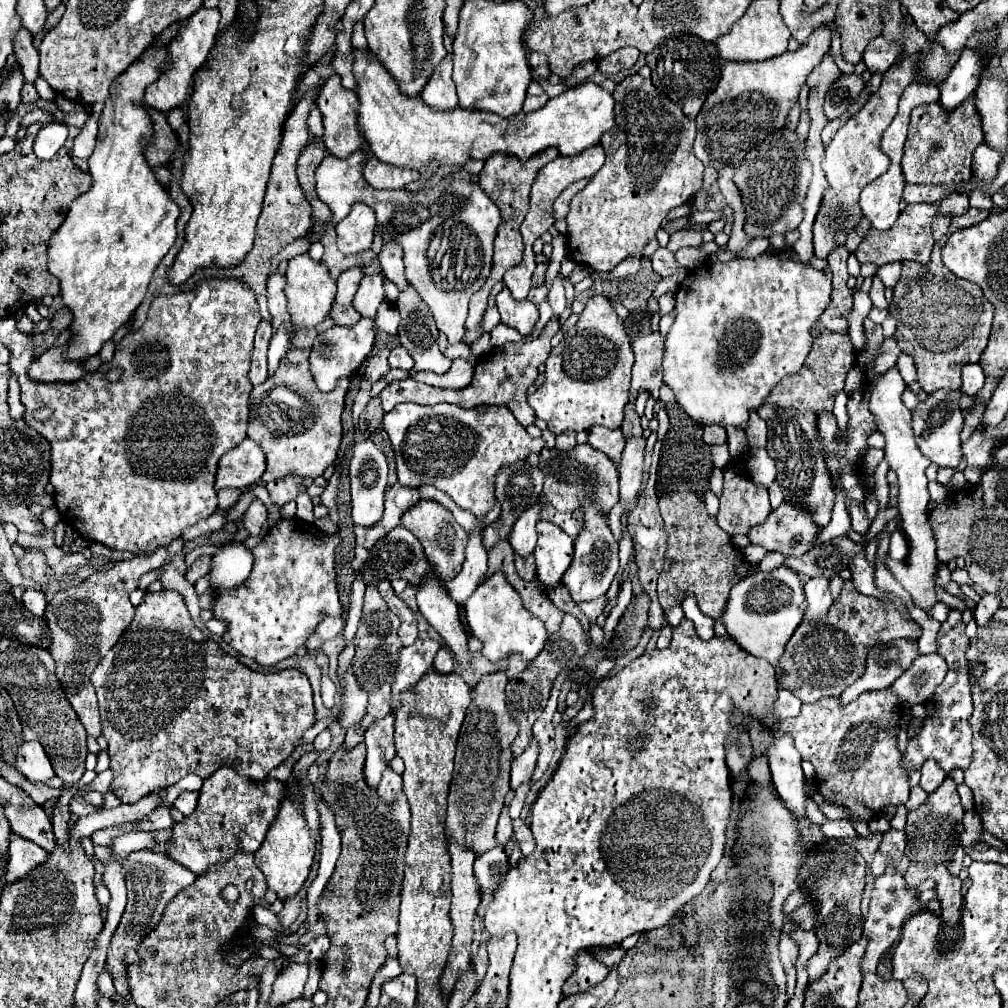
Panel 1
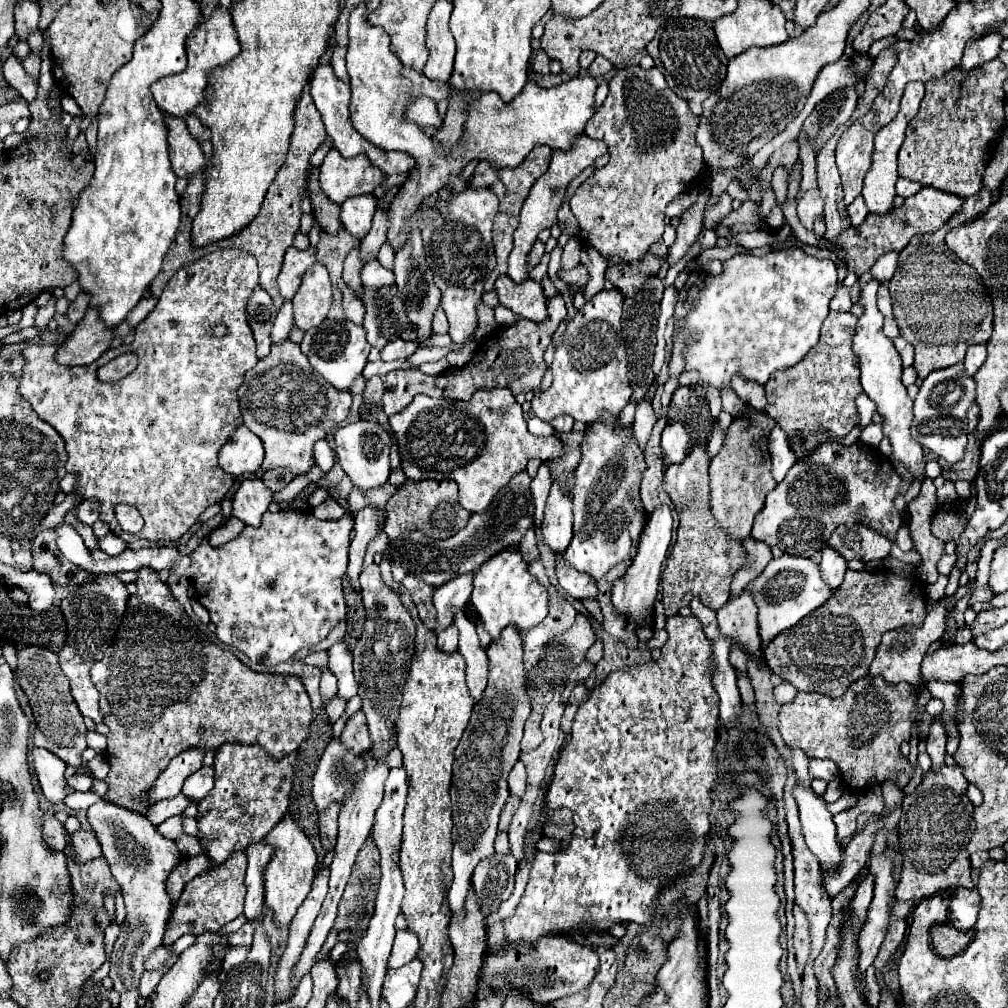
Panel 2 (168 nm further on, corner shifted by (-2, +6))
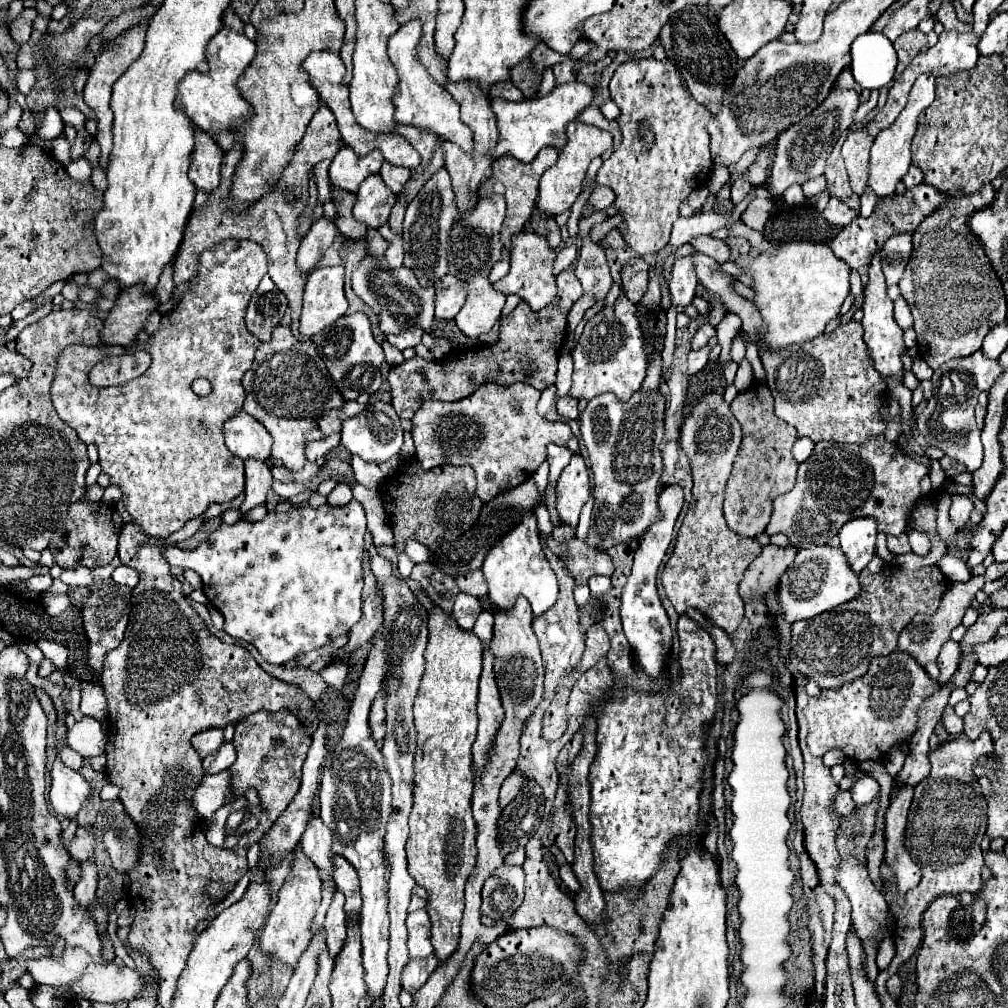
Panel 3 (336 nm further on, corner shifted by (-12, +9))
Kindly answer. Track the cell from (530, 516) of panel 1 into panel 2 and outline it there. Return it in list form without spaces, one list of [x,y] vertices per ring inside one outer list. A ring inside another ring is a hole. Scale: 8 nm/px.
[[[542,462],[536,478],[532,480],[532,496],[534,496],[534,528],[540,526],[542,522],[542,514],[544,514],[544,504],[548,498],[548,490],[552,486],[550,480],[550,472],[548,472],[548,462]]]

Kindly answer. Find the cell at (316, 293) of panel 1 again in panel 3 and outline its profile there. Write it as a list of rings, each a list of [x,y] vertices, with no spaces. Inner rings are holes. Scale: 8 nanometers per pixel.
[[[344,265],[314,269],[308,275],[304,289],[300,333],[306,337],[316,335],[340,319],[346,309],[348,299],[344,295]]]

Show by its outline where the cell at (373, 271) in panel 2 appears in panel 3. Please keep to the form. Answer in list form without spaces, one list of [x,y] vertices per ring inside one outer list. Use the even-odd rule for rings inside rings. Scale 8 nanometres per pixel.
[[[384,223],[380,229],[380,235],[388,241],[388,249],[384,253],[388,265],[392,265],[394,269],[402,265],[402,259],[404,259],[404,249],[402,249],[402,233],[394,233],[392,227],[388,223]]]

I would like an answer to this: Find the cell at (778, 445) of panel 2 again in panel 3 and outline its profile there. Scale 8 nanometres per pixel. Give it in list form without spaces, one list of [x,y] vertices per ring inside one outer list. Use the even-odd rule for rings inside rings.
[[[798,439],[798,441],[794,443],[794,449],[792,449],[794,459],[796,459],[798,463],[806,461],[806,459],[812,455],[812,449],[814,449],[814,443],[812,443],[810,439]]]

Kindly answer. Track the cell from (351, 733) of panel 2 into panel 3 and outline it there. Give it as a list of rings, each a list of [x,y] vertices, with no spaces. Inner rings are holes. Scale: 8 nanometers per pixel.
[[[382,689],[374,703],[372,703],[372,711],[370,711],[370,729],[372,729],[372,737],[376,741],[380,741],[386,733],[386,711],[384,711],[384,703],[386,703],[386,691]]]

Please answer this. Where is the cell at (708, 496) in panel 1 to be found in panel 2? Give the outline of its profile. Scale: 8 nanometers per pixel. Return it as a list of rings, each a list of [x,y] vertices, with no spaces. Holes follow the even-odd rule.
[[[715,420],[713,424],[712,437],[707,447],[710,459],[712,459],[720,451],[723,442],[724,442],[724,437],[722,431],[720,430],[718,420]]]

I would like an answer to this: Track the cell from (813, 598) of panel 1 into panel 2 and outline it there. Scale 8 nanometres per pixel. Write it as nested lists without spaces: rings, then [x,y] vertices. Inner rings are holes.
[[[824,548],[822,550],[822,562],[820,562],[820,572],[822,572],[822,580],[826,580],[826,584],[830,584],[830,588],[840,588],[842,580],[844,580],[844,572],[846,572],[846,560],[830,550]]]

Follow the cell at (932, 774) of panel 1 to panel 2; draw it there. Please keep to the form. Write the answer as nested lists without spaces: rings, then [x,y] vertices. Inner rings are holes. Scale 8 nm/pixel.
[[[934,722],[930,726],[930,734],[926,738],[926,754],[932,758],[932,772],[940,772],[944,766],[944,754],[946,754],[946,732],[940,722]]]

